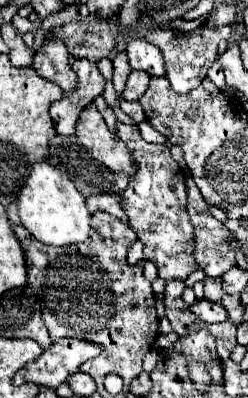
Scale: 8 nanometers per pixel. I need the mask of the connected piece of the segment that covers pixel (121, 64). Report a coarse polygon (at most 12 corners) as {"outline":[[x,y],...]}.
{"outline":[[118,52],[114,58],[114,90],[122,96],[130,64],[126,54]]}

